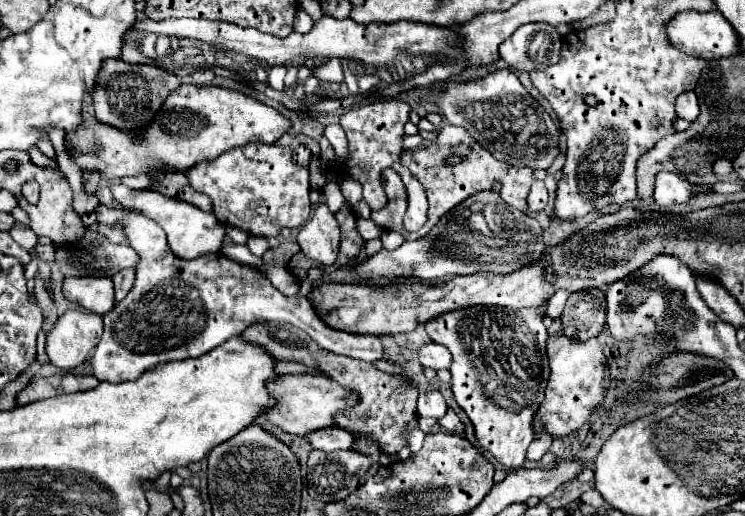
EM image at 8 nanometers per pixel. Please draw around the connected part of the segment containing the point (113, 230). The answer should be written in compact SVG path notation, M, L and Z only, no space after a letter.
M97 223L97 233L103 235L105 239L109 239L111 243L121 243L121 245L127 245L127 235L123 231L121 225L105 225L105 223Z

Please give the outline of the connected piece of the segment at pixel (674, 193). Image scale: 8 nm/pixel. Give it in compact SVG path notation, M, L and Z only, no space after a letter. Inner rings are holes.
M657 173L655 177L655 193L653 199L659 207L667 209L671 205L687 203L691 195L695 193L695 185L687 183L681 175L677 173Z

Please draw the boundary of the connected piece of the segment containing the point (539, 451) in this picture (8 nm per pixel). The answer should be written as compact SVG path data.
M545 433L539 435L539 439L531 441L531 445L529 445L529 449L527 449L527 459L529 459L529 461L539 461L539 459L549 451L551 443L553 443L553 439L551 439L549 435L545 435Z

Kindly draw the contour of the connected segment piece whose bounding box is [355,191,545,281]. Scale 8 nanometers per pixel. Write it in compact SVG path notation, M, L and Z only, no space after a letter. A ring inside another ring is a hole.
M483 191L463 203L453 211L445 213L441 221L423 239L405 241L399 249L381 249L365 263L357 265L357 273L365 279L375 277L419 277L425 281L447 279L455 275L473 275L477 271L487 271L495 275L509 275L527 265L533 265L545 253L543 229L539 223L509 207L499 193Z

